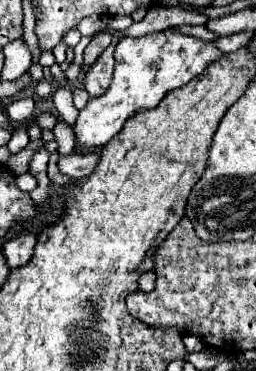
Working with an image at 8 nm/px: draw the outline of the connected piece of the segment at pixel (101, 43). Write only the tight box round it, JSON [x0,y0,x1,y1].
[84,30,112,66]

